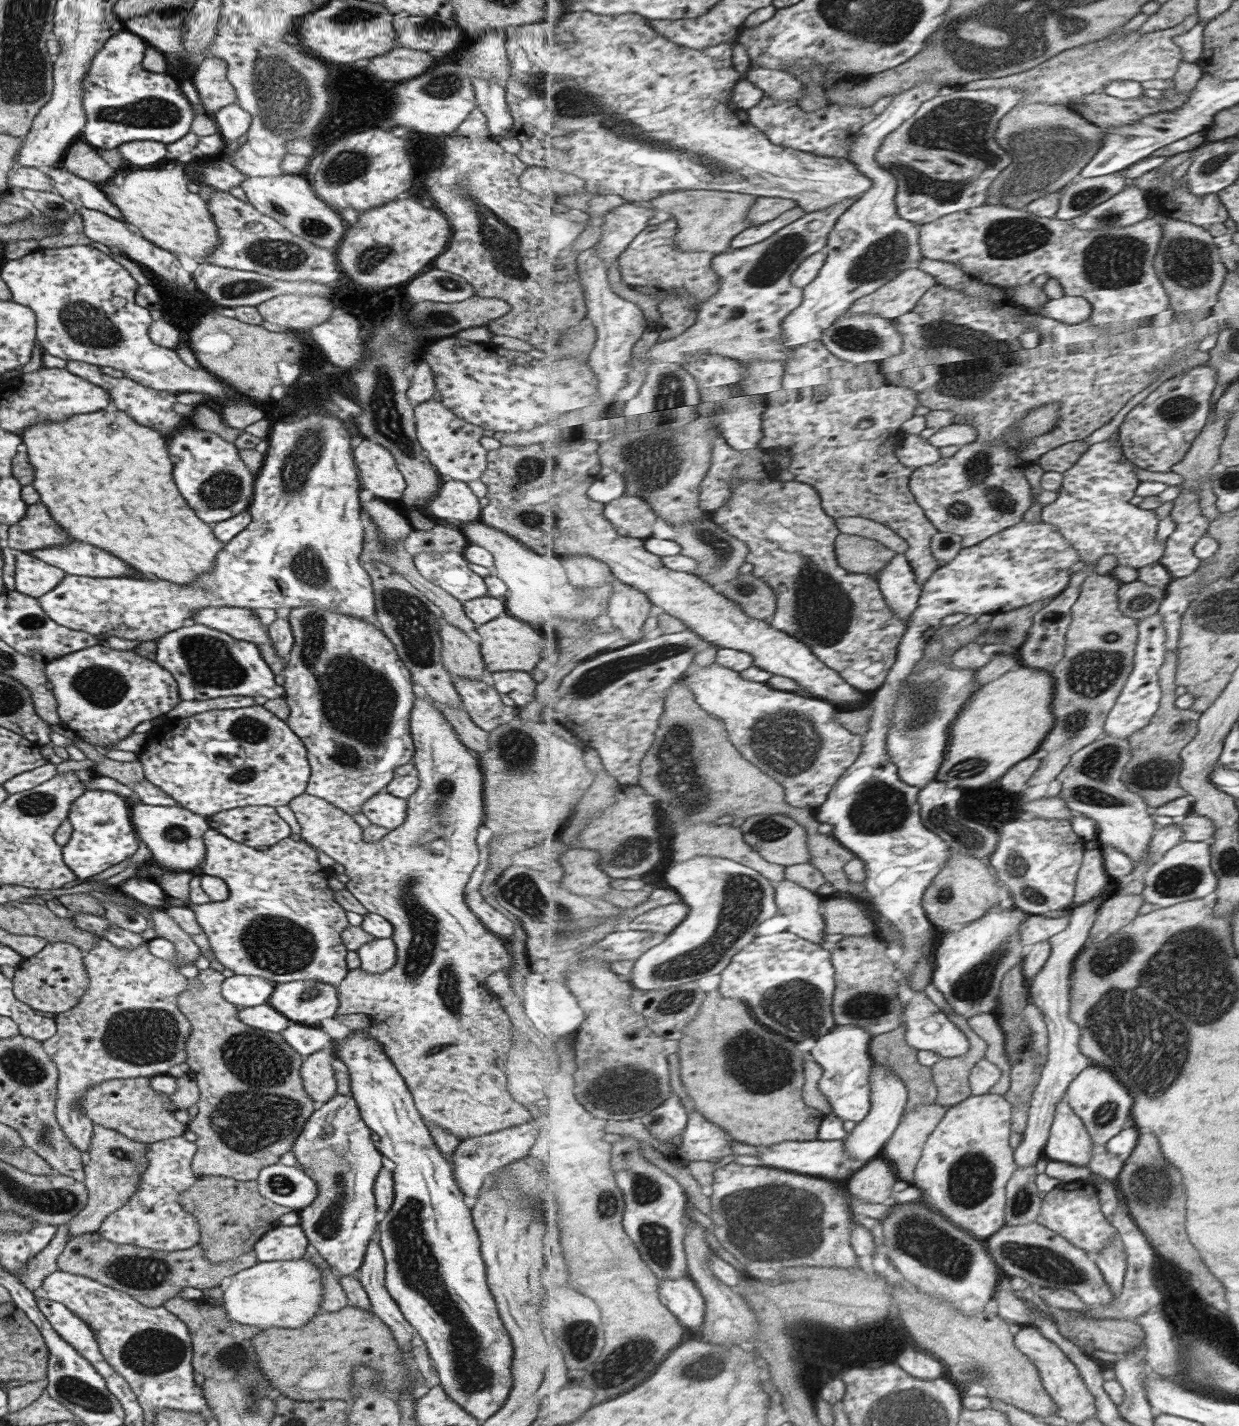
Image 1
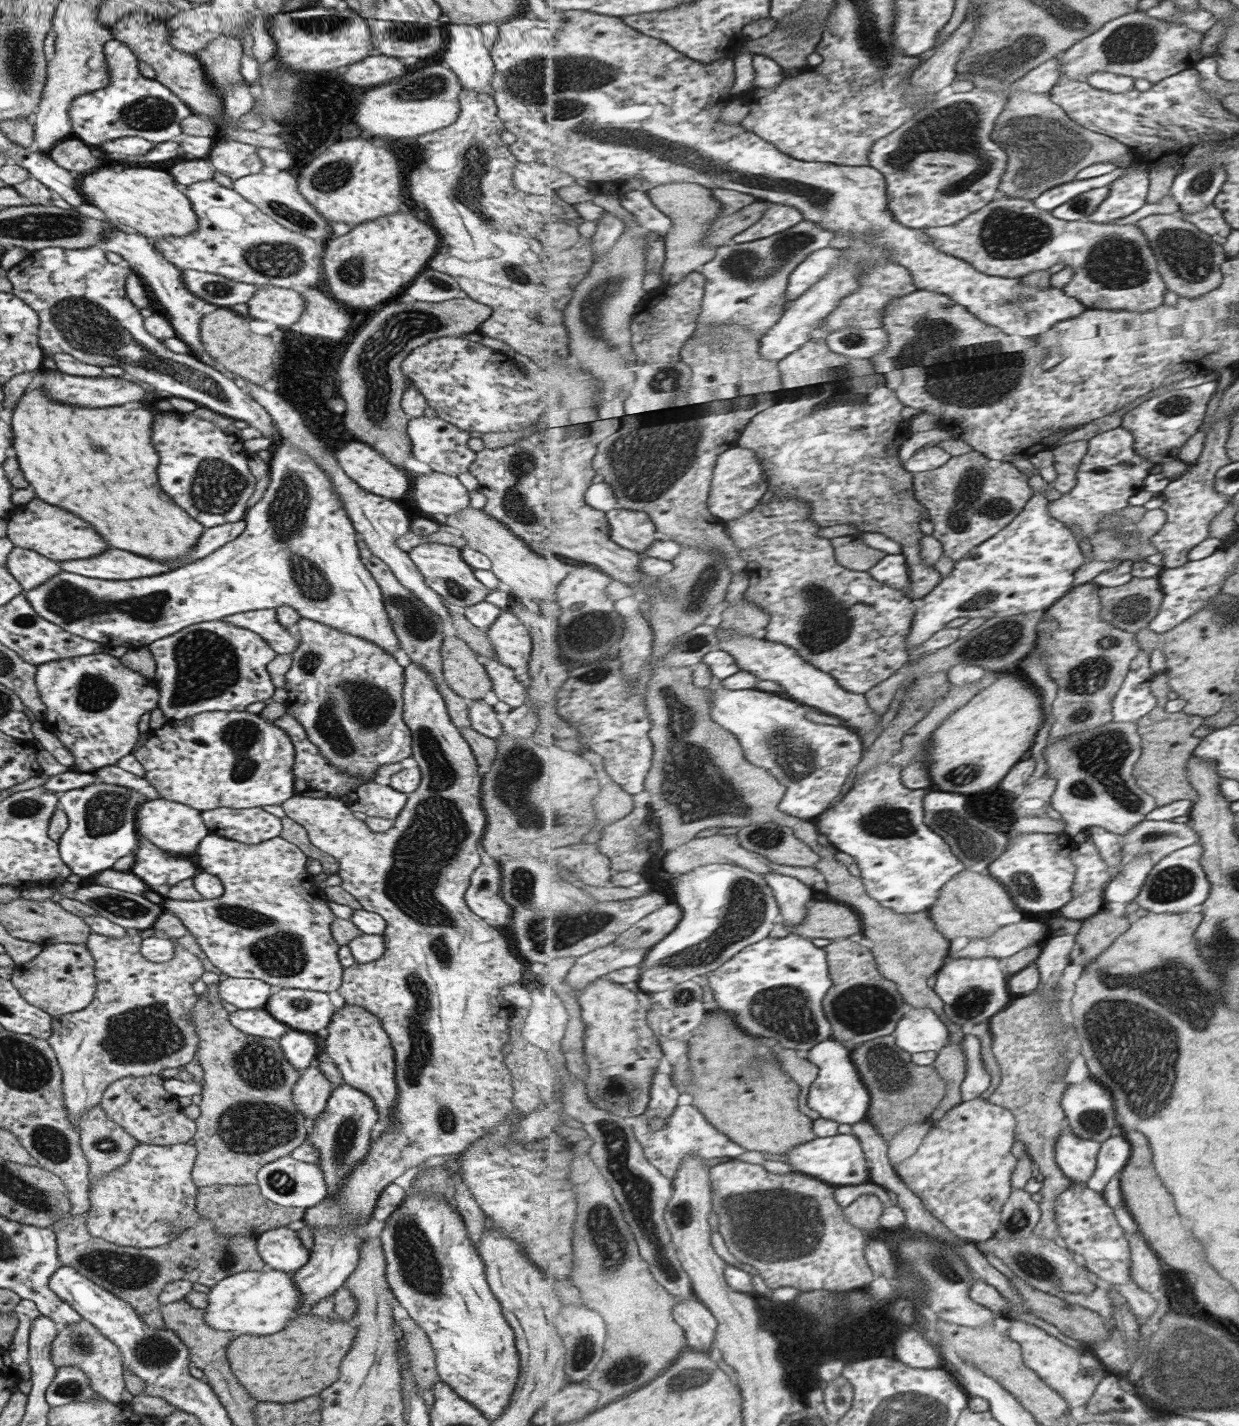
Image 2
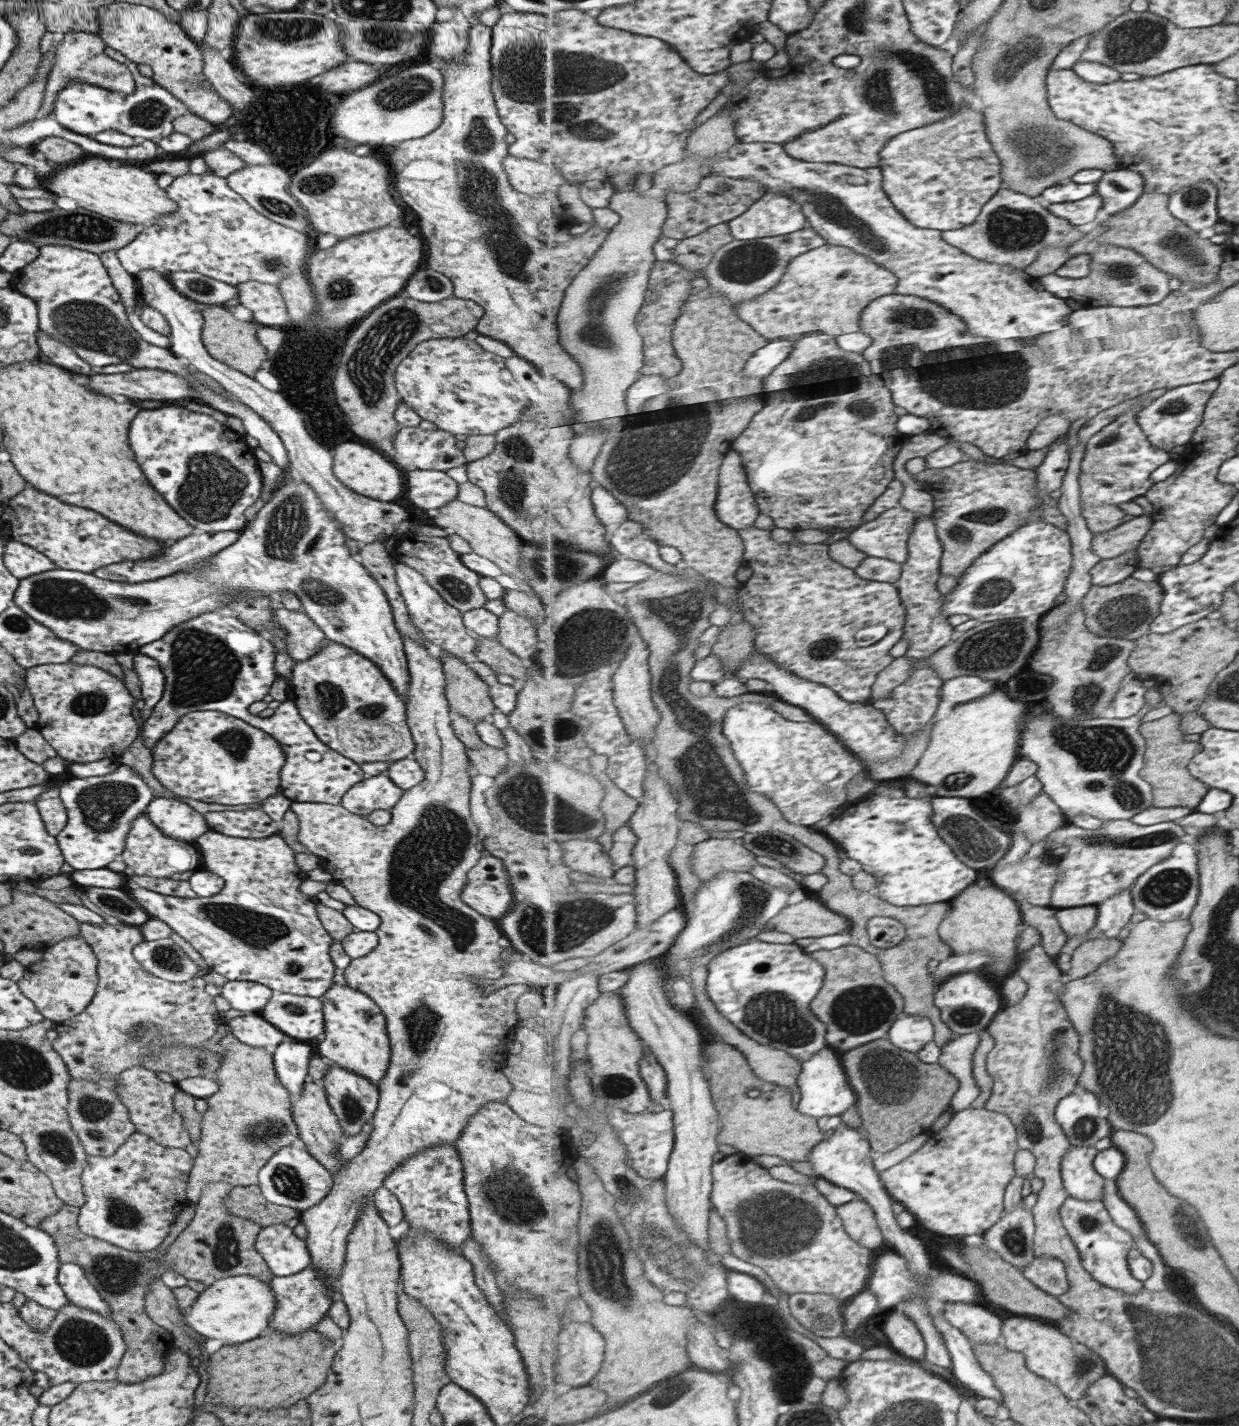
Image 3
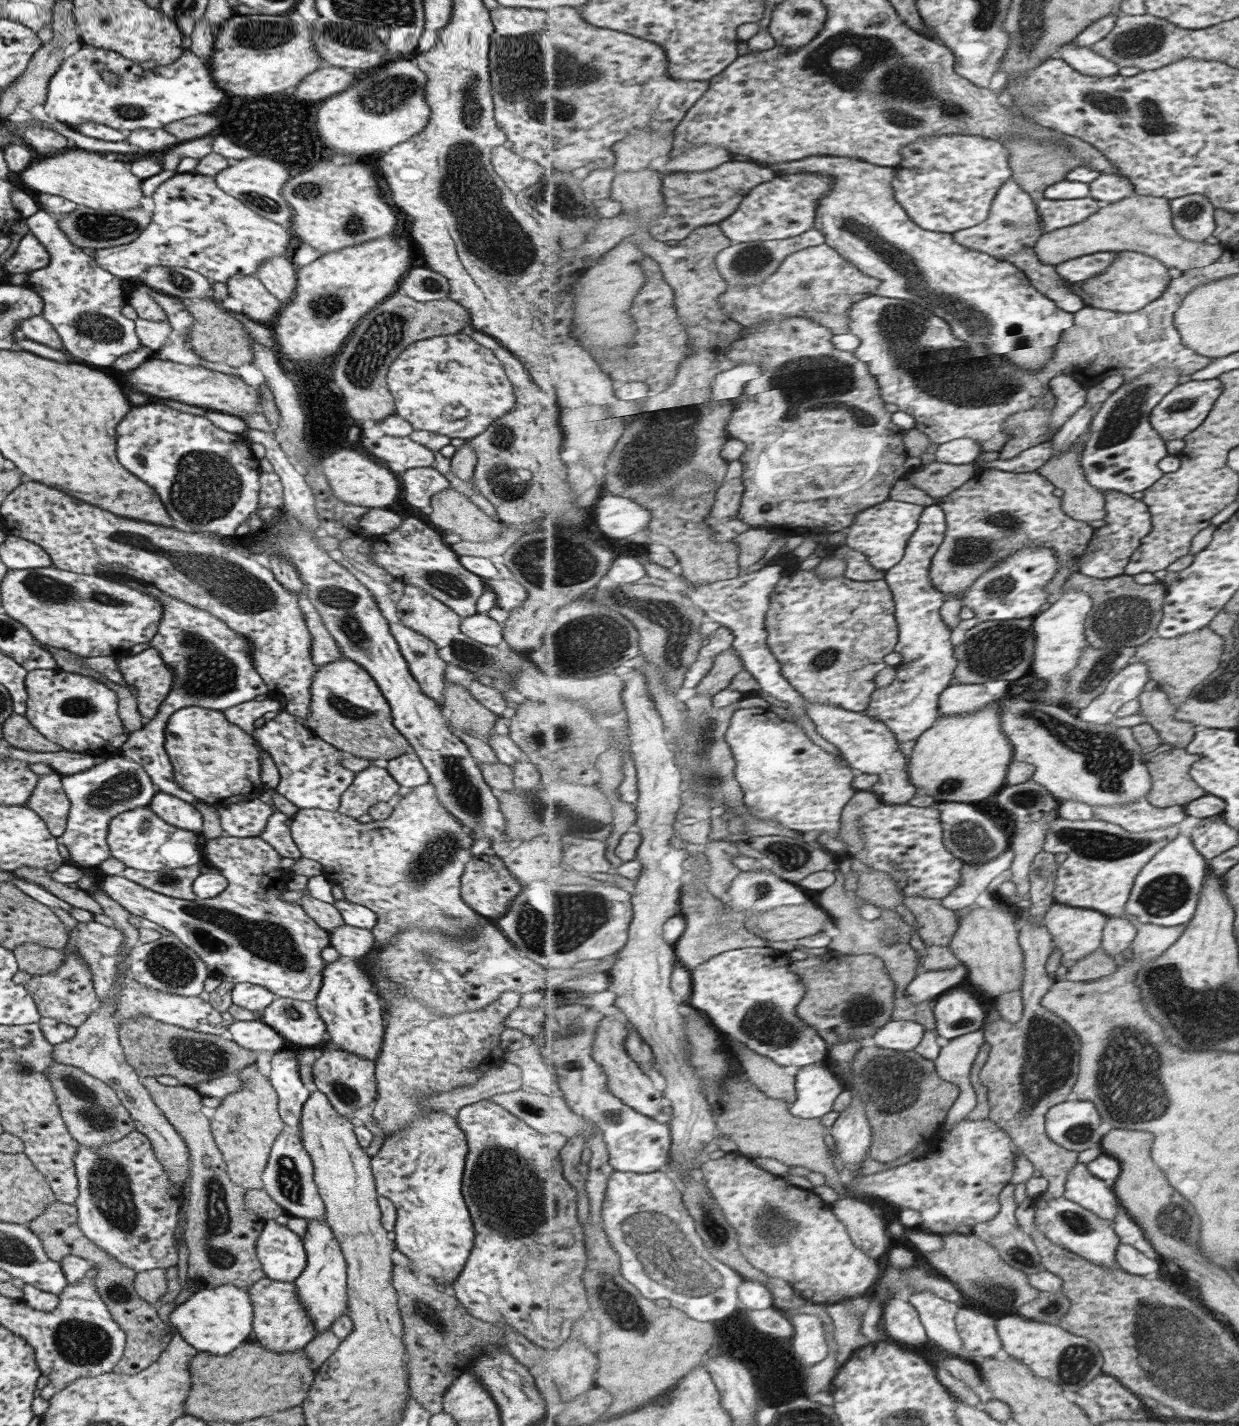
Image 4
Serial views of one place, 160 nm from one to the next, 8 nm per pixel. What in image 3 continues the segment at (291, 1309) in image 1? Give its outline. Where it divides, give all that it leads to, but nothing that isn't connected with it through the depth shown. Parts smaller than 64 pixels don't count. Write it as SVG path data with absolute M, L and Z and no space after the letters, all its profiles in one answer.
M239 1275L228 1276L216 1280L213 1284L206 1286L197 1295L193 1304L184 1310L184 1321L196 1332L204 1341L219 1340L229 1342L229 1345L245 1343L259 1337L269 1330L269 1319L274 1311L274 1296L269 1283L257 1280L254 1276Z

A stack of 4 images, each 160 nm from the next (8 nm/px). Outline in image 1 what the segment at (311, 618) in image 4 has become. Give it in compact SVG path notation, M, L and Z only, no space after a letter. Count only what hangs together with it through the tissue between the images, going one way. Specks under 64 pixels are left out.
M203 607L197 609L186 624L203 624L255 645L269 643L267 626L261 624L253 610L243 607Z

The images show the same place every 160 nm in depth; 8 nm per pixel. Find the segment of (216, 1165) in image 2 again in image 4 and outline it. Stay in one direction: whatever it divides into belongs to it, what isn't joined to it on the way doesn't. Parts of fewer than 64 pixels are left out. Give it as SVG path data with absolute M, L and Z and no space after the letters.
M251 1063L233 1074L240 1078L240 1090L221 1099L210 1118L212 1140L220 1150L230 1181L240 1191L261 1189L263 1172L275 1137L282 1131L284 1122L277 1112L277 1095L268 1081L265 1069Z

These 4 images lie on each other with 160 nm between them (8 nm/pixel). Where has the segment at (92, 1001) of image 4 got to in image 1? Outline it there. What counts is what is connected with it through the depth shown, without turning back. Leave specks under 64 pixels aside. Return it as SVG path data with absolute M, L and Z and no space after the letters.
M47 943L38 953L32 954L15 967L12 978L13 997L35 1012L56 1015L74 1009L88 985L82 956L83 952L73 945Z

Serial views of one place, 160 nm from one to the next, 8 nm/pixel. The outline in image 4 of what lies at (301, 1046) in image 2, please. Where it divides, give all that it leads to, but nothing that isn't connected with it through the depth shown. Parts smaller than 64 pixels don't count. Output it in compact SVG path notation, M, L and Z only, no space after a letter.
M285 1046L274 1053L264 1069L276 1092L281 1120L293 1130L299 1130L301 1107L310 1092L298 1077L298 1062L292 1047Z

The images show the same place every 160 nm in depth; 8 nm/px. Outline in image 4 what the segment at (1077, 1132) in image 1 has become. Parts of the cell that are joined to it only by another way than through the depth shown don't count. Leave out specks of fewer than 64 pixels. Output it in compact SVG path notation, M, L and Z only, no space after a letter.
M1077 1163L1075 1168L1069 1171L1064 1196L1096 1212L1114 1226L1115 1217L1121 1208L1120 1198L1105 1180L1093 1176L1087 1163Z

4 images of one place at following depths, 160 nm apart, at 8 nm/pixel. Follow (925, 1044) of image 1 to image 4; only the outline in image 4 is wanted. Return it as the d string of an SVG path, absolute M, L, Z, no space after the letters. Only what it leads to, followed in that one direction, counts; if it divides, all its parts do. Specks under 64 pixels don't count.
M891 1020L878 1029L870 1042L881 1048L915 1051L924 1039L926 1031L925 1025L914 1020Z

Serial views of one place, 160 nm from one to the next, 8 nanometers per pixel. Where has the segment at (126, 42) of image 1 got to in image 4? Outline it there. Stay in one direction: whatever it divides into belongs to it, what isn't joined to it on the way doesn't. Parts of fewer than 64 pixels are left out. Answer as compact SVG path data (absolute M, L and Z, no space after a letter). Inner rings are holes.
M82 45L73 55L64 58L63 64L49 79L46 99L42 105L49 118L62 122L69 127L73 128L82 122L96 122L125 133L136 129L163 129L166 124L172 123L174 120L207 113L224 96L225 92L214 83L209 68L189 50L184 50L183 54L173 61L173 64L141 68L138 63L123 58L117 52ZM103 71L117 75L118 80L116 82L104 80L103 76L100 75Z

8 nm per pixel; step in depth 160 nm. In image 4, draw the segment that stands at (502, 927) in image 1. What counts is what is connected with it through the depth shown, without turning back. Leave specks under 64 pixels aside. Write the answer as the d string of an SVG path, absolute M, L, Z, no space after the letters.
M493 851L473 856L464 866L459 878L461 901L479 916L495 918L503 916L507 906L520 894L521 884L506 869Z

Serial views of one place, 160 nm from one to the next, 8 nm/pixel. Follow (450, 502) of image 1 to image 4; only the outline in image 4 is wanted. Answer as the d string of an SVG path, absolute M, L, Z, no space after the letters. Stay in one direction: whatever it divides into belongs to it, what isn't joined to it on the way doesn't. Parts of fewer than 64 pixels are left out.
M431 467L410 468L399 474L403 498L417 510L430 506L434 494L450 486L448 480Z

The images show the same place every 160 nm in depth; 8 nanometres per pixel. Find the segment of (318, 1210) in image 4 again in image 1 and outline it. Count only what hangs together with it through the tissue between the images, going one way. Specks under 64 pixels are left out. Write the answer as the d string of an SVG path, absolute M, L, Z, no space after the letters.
M277 1162L262 1168L255 1181L263 1198L295 1212L305 1208L316 1197L316 1185L298 1166Z

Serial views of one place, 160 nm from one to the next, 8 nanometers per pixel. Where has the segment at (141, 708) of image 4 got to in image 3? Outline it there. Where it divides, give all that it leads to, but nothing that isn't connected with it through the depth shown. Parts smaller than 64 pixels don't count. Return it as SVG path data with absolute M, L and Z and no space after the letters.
M135 653L131 668L137 673L140 682L141 699L144 708L150 709L161 698L164 676L159 666L149 656Z

